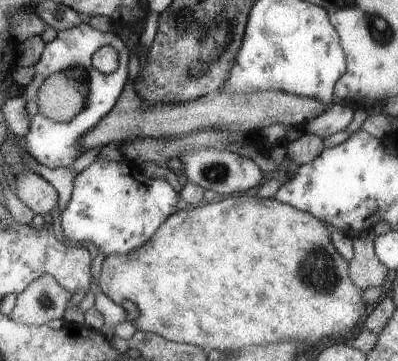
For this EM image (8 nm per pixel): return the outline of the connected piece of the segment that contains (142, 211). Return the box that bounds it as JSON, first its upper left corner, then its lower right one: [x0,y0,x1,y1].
[61,157,181,256]

